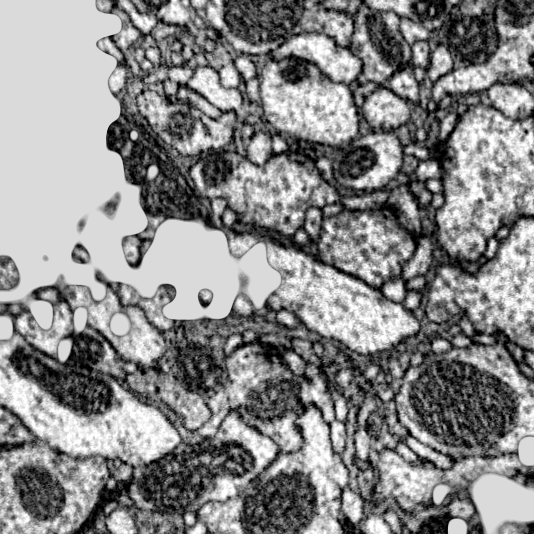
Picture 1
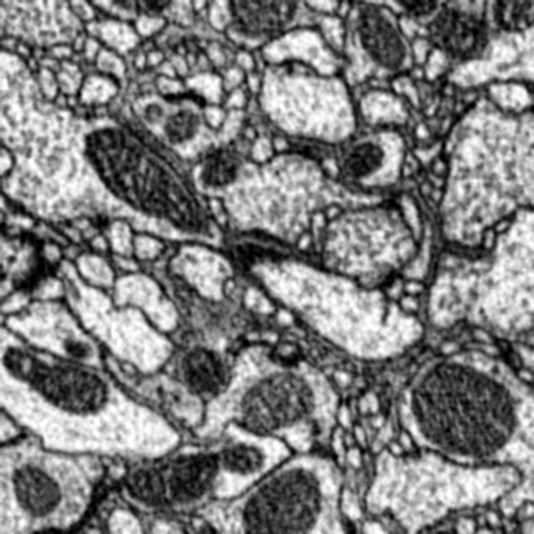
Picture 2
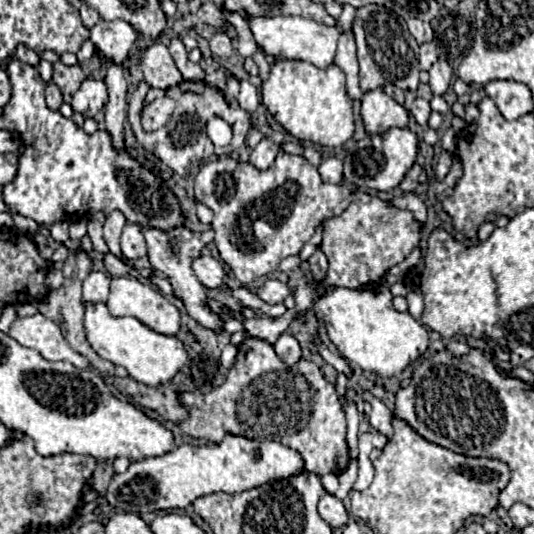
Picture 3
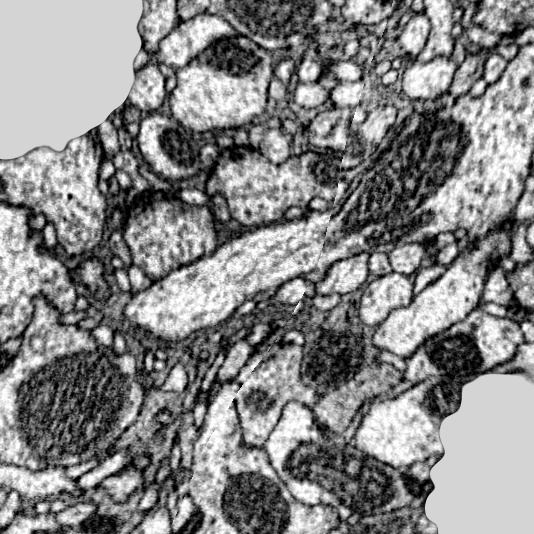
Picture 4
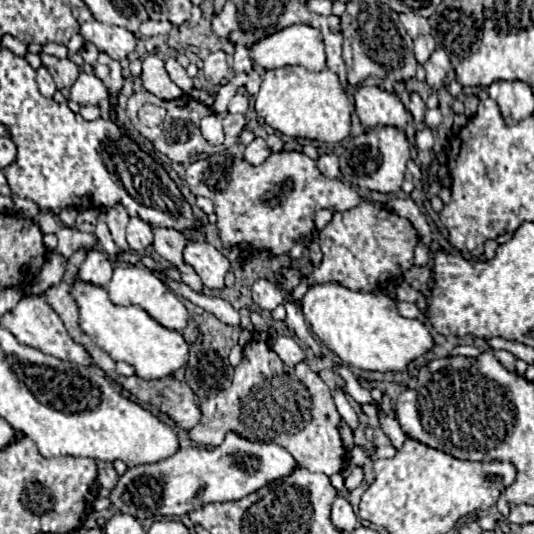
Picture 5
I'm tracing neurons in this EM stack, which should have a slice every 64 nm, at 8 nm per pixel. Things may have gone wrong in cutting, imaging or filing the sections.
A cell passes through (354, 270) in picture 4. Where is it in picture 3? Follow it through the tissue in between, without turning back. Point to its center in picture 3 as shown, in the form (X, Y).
(215, 269)

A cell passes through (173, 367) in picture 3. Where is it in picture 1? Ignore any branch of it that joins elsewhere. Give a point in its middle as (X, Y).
(135, 339)

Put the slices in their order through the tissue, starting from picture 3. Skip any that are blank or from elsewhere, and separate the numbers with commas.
3, 5, 2, 1, 4

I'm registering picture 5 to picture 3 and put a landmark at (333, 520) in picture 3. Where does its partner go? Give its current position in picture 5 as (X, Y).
(339, 523)

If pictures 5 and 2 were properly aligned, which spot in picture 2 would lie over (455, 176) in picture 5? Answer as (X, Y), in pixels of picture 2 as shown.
(453, 162)

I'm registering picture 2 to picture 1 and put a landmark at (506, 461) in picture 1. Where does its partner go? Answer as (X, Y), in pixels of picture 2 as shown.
(503, 473)

